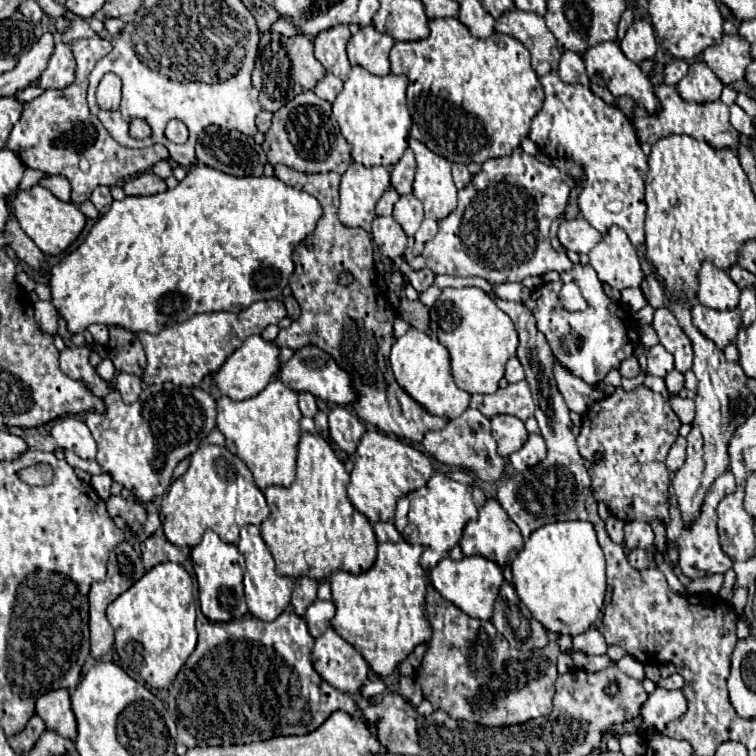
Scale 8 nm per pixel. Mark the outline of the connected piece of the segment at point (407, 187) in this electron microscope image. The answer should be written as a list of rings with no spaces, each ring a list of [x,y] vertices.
[[[408,147],[402,155],[402,159],[394,165],[392,169],[392,187],[398,191],[398,195],[408,195],[412,193],[412,183],[414,183],[414,173],[416,173],[416,161],[414,153]]]

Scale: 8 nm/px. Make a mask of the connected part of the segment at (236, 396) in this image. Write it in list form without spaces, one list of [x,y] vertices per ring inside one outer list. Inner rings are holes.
[[[252,335],[216,371],[214,383],[216,383],[218,391],[220,391],[220,395],[230,397],[232,401],[242,401],[242,399],[248,399],[248,397],[254,397],[256,393],[260,393],[276,377],[280,365],[282,363],[278,361],[278,347],[274,343],[264,341],[260,335]]]

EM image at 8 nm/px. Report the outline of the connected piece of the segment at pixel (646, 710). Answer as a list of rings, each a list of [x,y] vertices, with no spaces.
[[[656,687],[654,693],[648,695],[644,705],[640,707],[640,735],[652,735],[662,733],[668,725],[668,721],[674,721],[682,717],[688,709],[686,697],[680,689],[668,691],[662,687]]]

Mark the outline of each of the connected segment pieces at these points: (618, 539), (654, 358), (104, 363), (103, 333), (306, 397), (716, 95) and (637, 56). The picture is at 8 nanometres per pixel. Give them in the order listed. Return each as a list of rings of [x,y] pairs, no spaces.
[[[610,515],[610,517],[606,519],[606,533],[608,533],[608,537],[610,537],[614,543],[618,543],[618,545],[624,543],[624,539],[622,539],[622,527],[624,527],[624,523],[622,523],[620,519],[616,519],[614,515]]]
[[[662,345],[650,347],[646,353],[646,359],[648,359],[646,371],[654,377],[666,377],[674,369],[674,357]]]
[[[106,357],[106,359],[102,359],[100,361],[100,365],[96,367],[98,369],[98,373],[100,373],[100,377],[102,379],[106,379],[106,381],[112,381],[114,379],[114,373],[116,373],[116,369],[114,369],[114,365],[112,365],[112,361]]]
[[[90,325],[88,331],[92,333],[96,343],[100,343],[100,345],[108,343],[108,327],[104,327],[104,325]]]
[[[300,393],[300,411],[304,417],[314,417],[318,413],[316,399],[310,393]]]
[[[704,61],[690,65],[688,75],[676,85],[676,93],[690,103],[710,103],[720,99],[724,85]]]
[[[636,19],[626,31],[624,39],[620,41],[620,49],[630,61],[636,61],[636,63],[648,57],[654,57],[658,45],[656,45],[656,35],[650,21]]]

